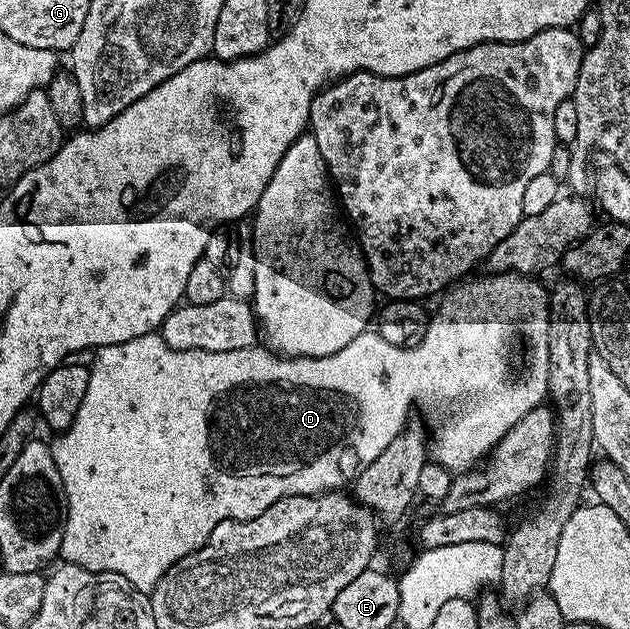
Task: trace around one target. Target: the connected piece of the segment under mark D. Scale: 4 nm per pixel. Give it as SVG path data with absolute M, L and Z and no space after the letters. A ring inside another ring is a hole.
M508 272L493 273L488 276L481 277L478 281L466 280L461 283L466 283L466 285L458 284L448 294L450 297L438 307L438 317L434 316L430 320L423 339L414 349L391 347L391 343L387 343L387 339L380 337L376 331L366 331L355 335L355 339L351 339L347 347L335 351L335 355L326 357L286 357L273 352L268 347L254 347L239 351L179 351L170 349L161 338L160 332L148 333L131 339L127 343L100 346L95 353L97 358L93 363L91 362L90 382L83 403L79 406L78 414L75 415L71 427L64 430L58 436L61 438L55 443L52 442L51 445L55 467L59 467L59 475L63 479L65 498L69 508L60 556L68 564L78 565L87 571L123 575L123 579L134 585L139 592L146 595L152 594L163 574L175 563L179 563L179 559L203 547L211 531L215 531L219 523L255 519L255 515L263 515L267 507L279 503L281 497L295 495L315 497L318 493L337 491L348 486L351 477L345 473L356 474L366 469L375 459L379 459L386 440L405 430L413 404L417 404L418 411L425 416L423 421L431 434L431 457L434 462L450 471L470 470L478 463L484 462L499 441L529 411L542 404L549 395L549 352L547 351L549 293L547 289L529 275ZM517 329L525 336L525 345L529 348L529 362L525 365L525 374L522 377L513 377L513 365L509 362L513 357L513 336L516 335Z

